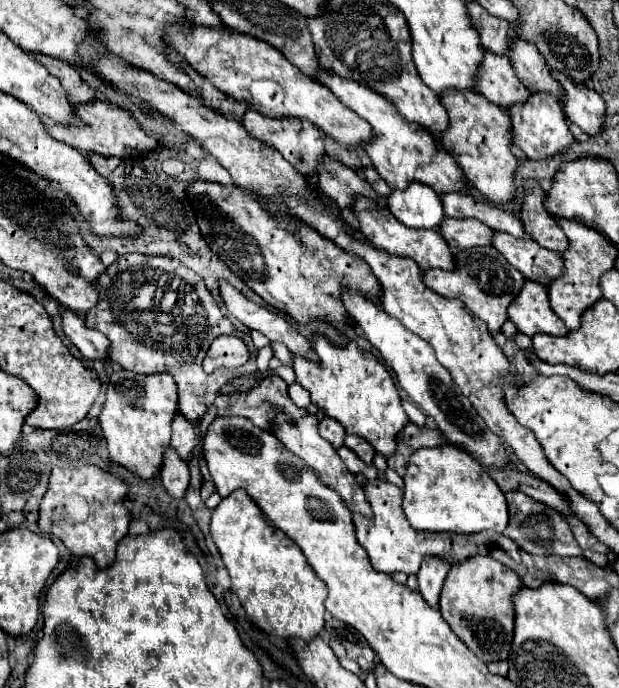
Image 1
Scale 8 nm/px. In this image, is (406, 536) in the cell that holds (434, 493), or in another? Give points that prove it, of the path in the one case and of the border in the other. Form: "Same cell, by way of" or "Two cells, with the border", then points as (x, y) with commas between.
Two cells, with the border (403, 491), (402, 509), (406, 519), (408, 519), (409, 524), (414, 529), (421, 532), (453, 532), (463, 536), (471, 536), (473, 534)

